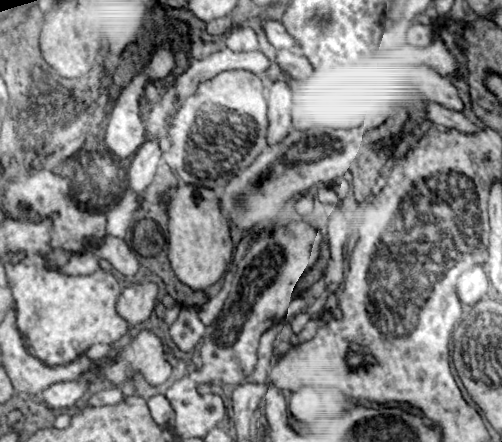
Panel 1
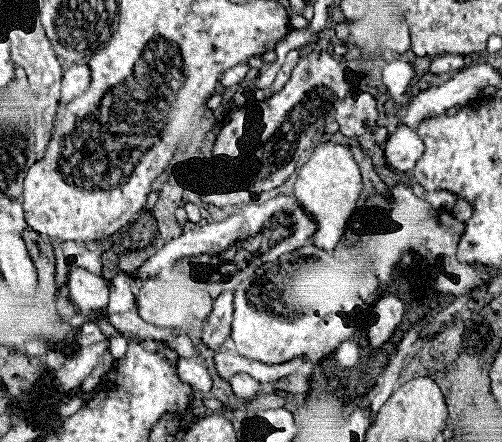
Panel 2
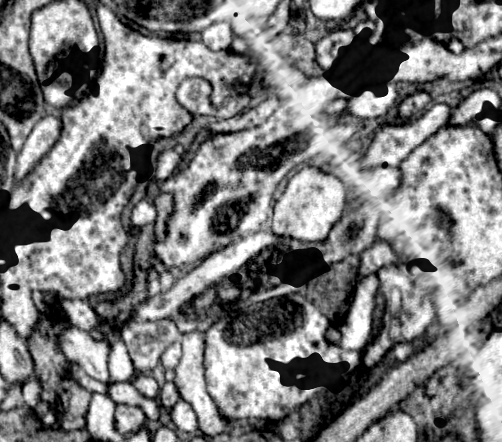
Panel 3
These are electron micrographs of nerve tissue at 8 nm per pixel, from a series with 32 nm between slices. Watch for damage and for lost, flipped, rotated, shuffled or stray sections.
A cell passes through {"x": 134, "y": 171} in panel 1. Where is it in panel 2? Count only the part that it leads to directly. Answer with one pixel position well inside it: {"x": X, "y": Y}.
{"x": 368, "y": 283}

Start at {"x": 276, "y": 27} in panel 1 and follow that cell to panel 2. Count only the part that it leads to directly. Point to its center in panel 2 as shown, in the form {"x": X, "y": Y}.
{"x": 194, "y": 373}

